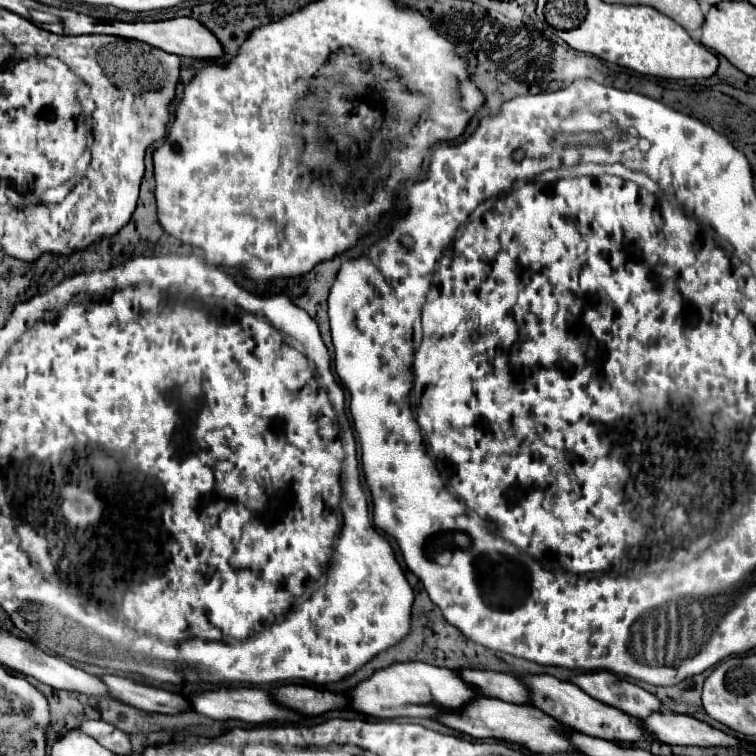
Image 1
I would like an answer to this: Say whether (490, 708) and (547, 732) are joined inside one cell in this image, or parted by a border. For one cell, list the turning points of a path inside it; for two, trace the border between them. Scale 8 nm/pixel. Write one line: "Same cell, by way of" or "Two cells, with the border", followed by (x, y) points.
Same cell, by way of (519, 720)

